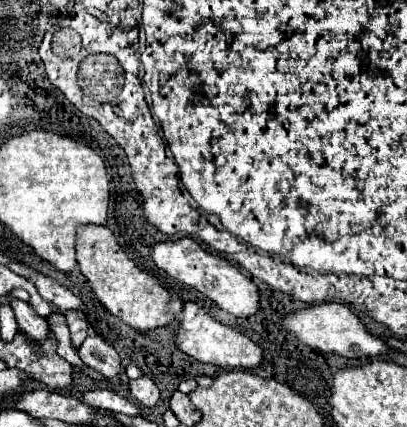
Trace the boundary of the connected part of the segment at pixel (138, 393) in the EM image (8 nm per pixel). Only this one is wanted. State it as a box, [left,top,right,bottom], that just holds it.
[129,375,159,407]

